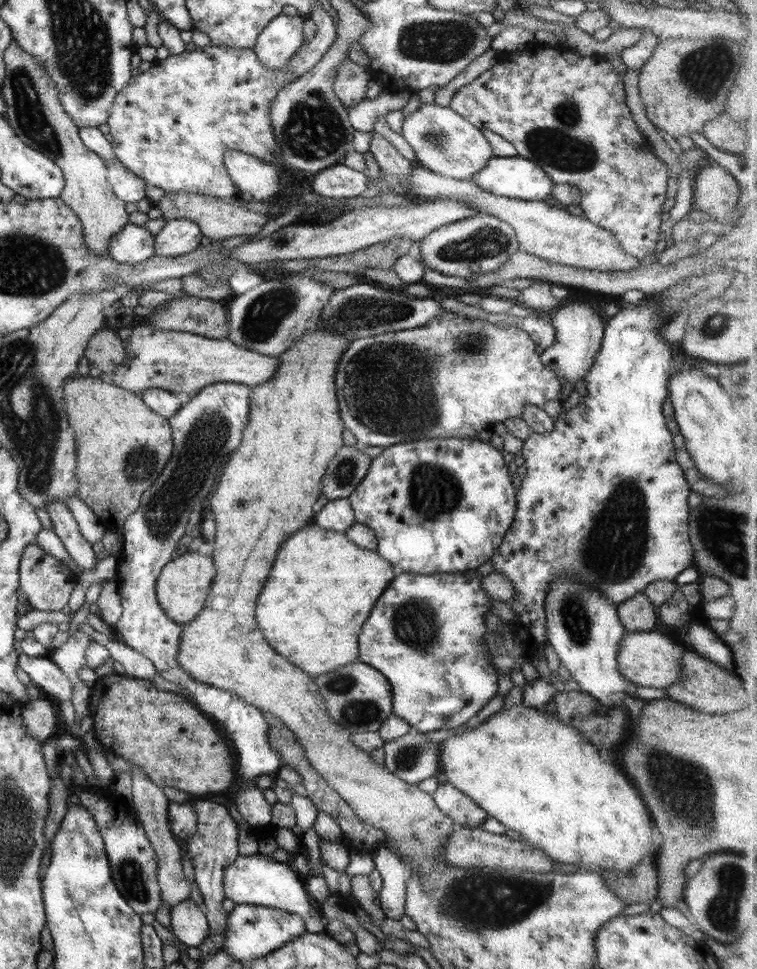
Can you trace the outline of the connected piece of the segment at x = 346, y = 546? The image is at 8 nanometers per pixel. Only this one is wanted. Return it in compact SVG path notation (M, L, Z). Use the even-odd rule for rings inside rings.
M315 522L292 534L280 546L270 576L264 583L255 608L258 626L272 648L312 679L359 660L358 635L372 606L396 576L394 567L376 551L350 542L345 533L316 526Z

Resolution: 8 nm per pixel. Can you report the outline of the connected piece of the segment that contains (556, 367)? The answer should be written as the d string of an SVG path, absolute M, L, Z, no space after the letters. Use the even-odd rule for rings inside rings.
M585 299L563 301L553 313L550 313L555 339L540 355L544 366L556 373L556 378L564 383L571 382L575 386L588 374L599 353L603 341L604 322L598 313Z

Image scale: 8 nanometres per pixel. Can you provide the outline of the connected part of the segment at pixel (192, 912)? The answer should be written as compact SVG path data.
M190 898L170 911L173 934L187 947L199 947L209 938L209 925L205 912Z

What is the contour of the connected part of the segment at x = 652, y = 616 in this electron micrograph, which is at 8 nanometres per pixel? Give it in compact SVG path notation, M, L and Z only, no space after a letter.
M644 593L632 595L617 606L617 615L627 631L651 631L658 622L657 606Z

